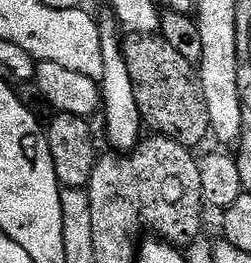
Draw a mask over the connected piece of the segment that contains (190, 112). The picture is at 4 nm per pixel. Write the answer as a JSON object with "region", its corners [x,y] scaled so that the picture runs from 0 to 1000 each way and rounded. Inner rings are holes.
{"region":[[[510,129],[490,148],[490,213],[498,247],[514,247],[514,293],[530,308],[530,354],[546,369],[546,414],[574,471],[606,483],[622,517],[653,529],[685,529],[729,548],[749,567],[777,567],[777,555],[805,536],[841,498],[833,430],[817,399],[809,342],[793,319],[793,293],[781,259],[689,171],[673,171],[629,129],[614,133],[526,133]]]}

